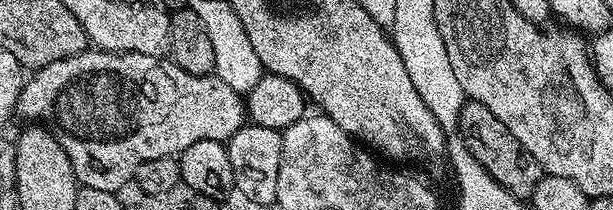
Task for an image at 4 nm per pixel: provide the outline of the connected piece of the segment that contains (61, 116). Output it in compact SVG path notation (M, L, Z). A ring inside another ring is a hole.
M86 49L77 56L34 70L19 93L16 114L22 115L26 124L55 128L59 145L71 157L71 169L75 169L80 186L116 192L122 190L124 183L134 182L136 170L143 162L180 156L195 141L225 143L247 123L242 92L231 89L215 73L192 75L179 69L169 57L100 49Z

